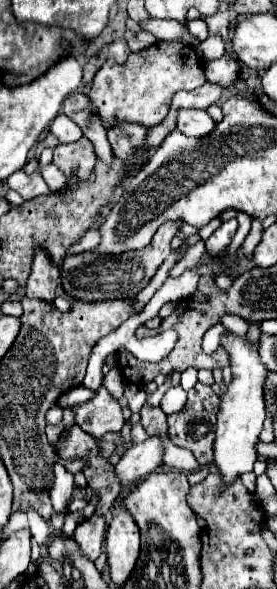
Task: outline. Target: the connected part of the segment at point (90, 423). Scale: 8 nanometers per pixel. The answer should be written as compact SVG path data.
M99 386L99 390L95 390L95 396L89 402L73 406L73 414L75 422L97 440L103 456L109 456L115 446L105 442L103 436L107 432L121 432L125 424L119 402L103 386Z

